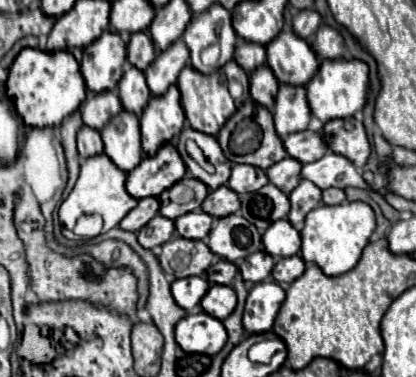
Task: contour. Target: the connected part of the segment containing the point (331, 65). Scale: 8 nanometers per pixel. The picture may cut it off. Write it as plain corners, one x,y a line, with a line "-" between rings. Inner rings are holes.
324,61
318,73
308,81
306,93
312,115
316,115
322,123
332,119
352,117
356,111
362,111
366,103
366,87
368,87
368,65
362,61

